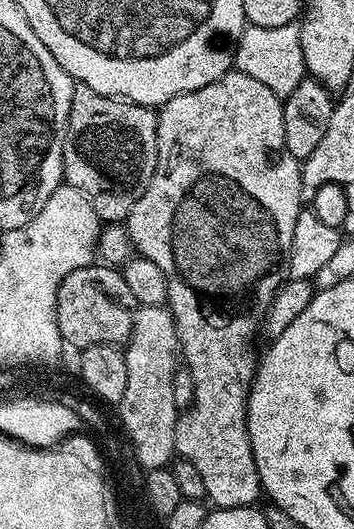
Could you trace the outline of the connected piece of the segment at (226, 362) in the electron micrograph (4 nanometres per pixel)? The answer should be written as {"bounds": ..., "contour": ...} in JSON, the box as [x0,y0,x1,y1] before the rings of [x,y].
{"bounds":[125,70,304,508],"contour":[[[238,70],[226,72],[201,90],[177,94],[158,114],[157,166],[145,194],[133,202],[125,229],[134,251],[157,262],[165,274],[166,307],[175,319],[181,356],[195,383],[191,409],[175,423],[176,453],[197,466],[205,481],[206,499],[215,508],[246,508],[261,496],[247,429],[247,399],[257,367],[257,351],[251,343],[260,335],[269,306],[285,279],[293,226],[304,207],[301,161],[285,146],[283,100],[269,86]]]}

